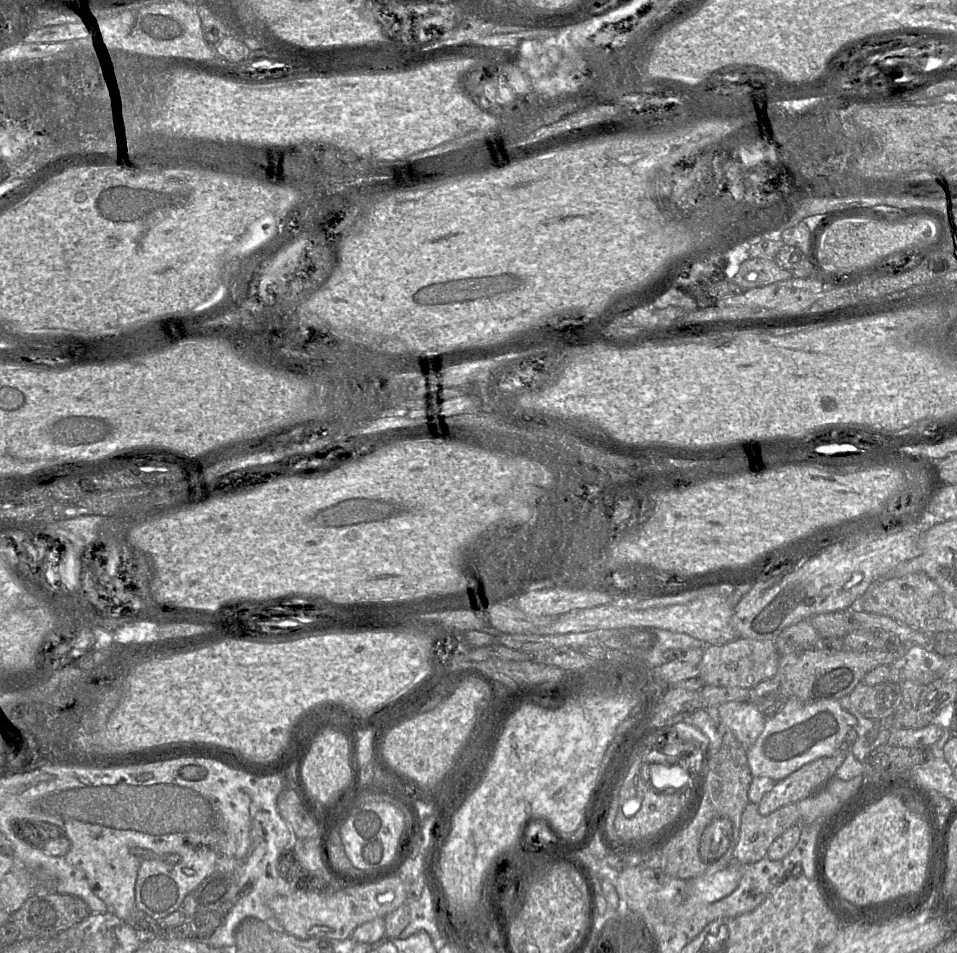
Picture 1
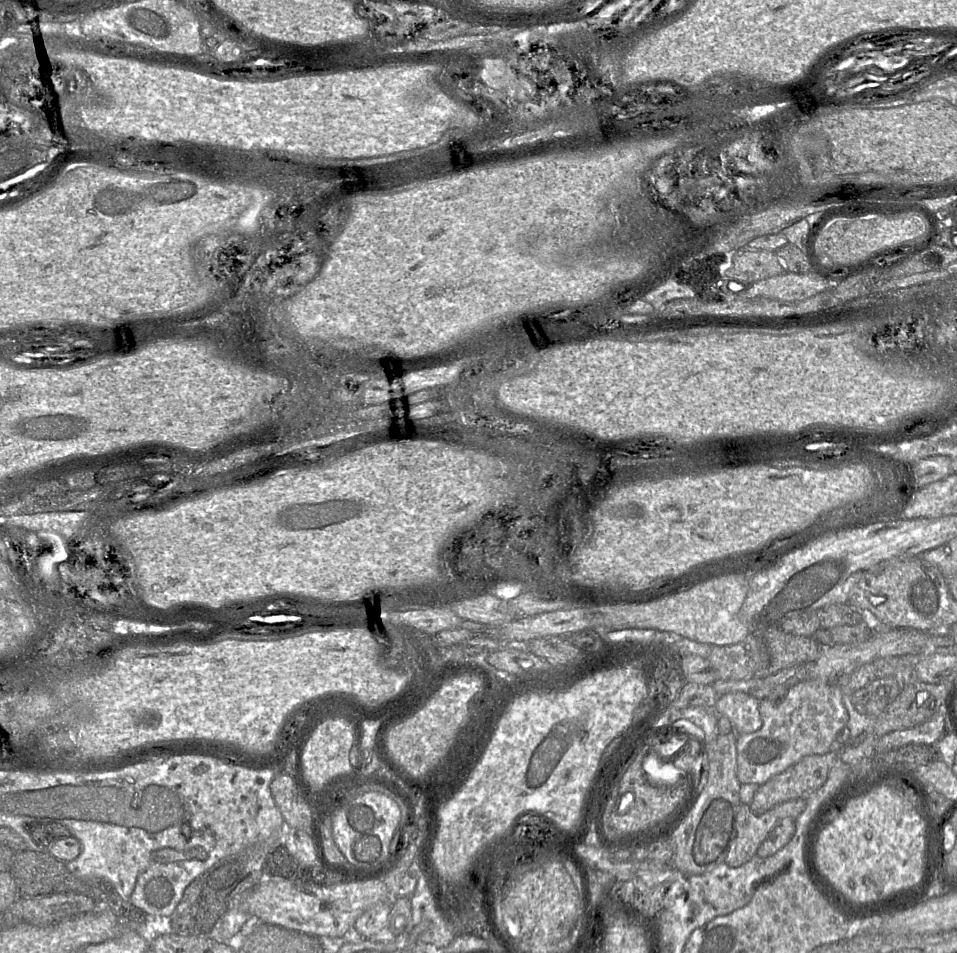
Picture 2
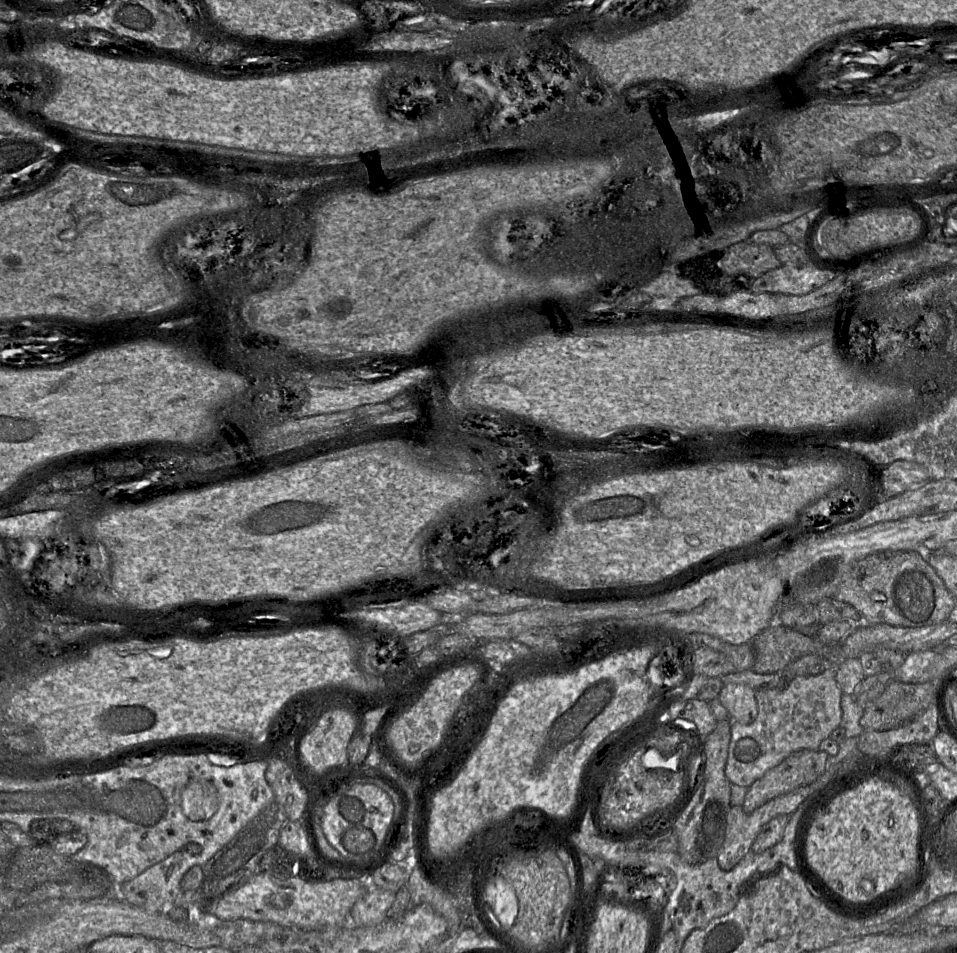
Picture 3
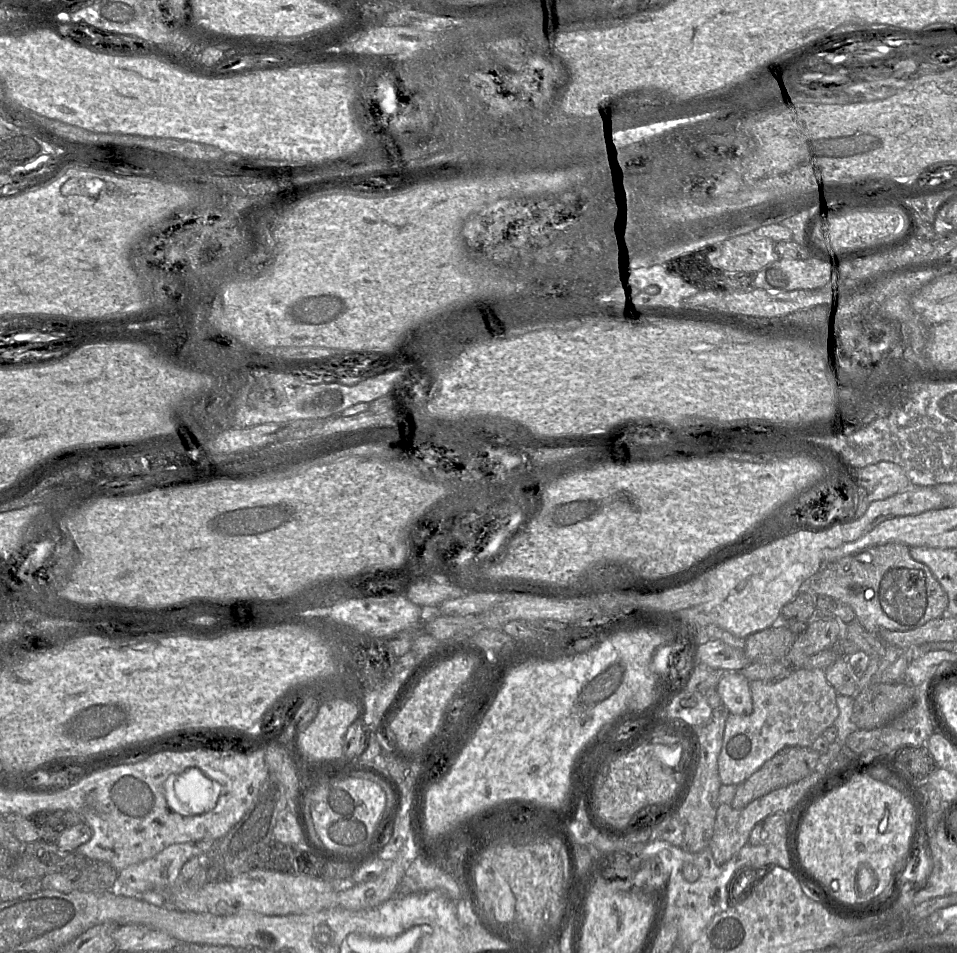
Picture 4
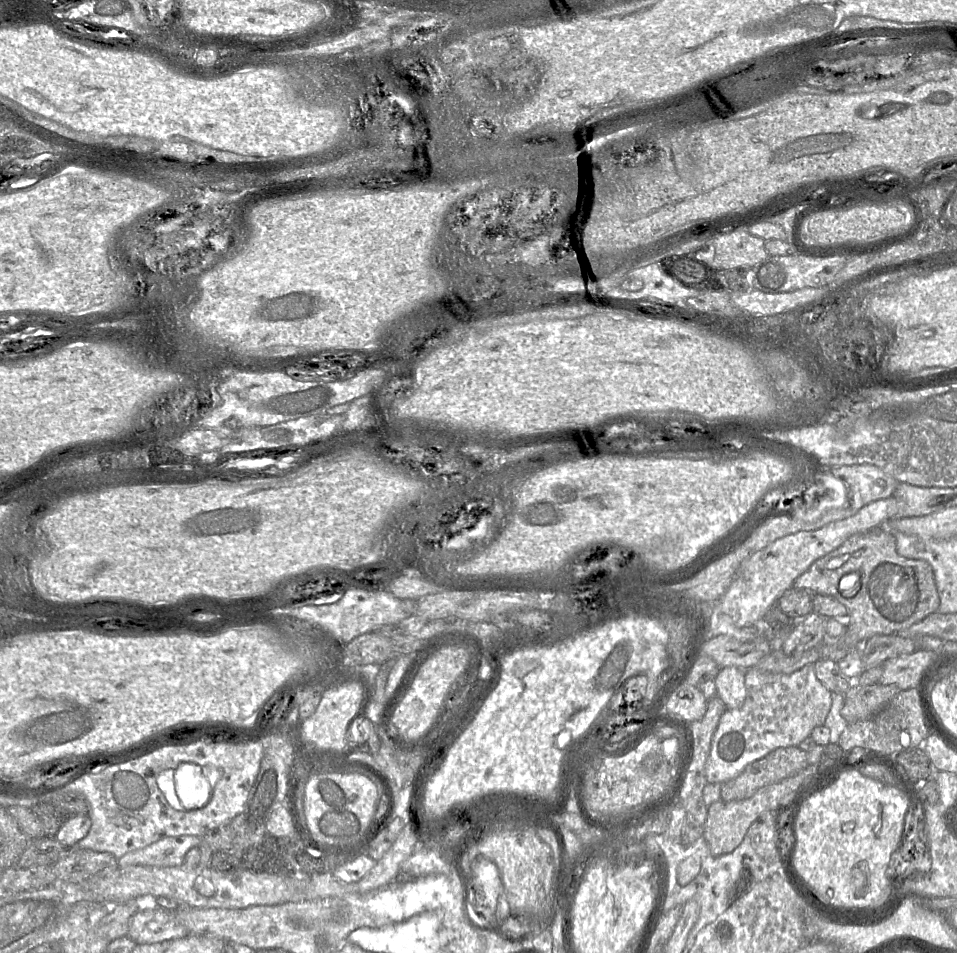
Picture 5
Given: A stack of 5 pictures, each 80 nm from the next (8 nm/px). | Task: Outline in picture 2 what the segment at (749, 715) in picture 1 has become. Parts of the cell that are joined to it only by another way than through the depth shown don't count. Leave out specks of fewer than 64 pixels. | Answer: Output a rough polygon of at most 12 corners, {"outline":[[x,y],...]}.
{"outline":[[744,692],[718,696],[715,710],[736,734],[762,726],[759,700]]}

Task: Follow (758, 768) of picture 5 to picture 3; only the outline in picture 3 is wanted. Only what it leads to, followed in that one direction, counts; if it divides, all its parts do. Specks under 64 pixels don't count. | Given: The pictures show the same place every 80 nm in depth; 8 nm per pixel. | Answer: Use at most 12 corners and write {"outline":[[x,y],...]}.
{"outline":[[792,753],[748,788],[743,810],[814,782],[828,757]]}

